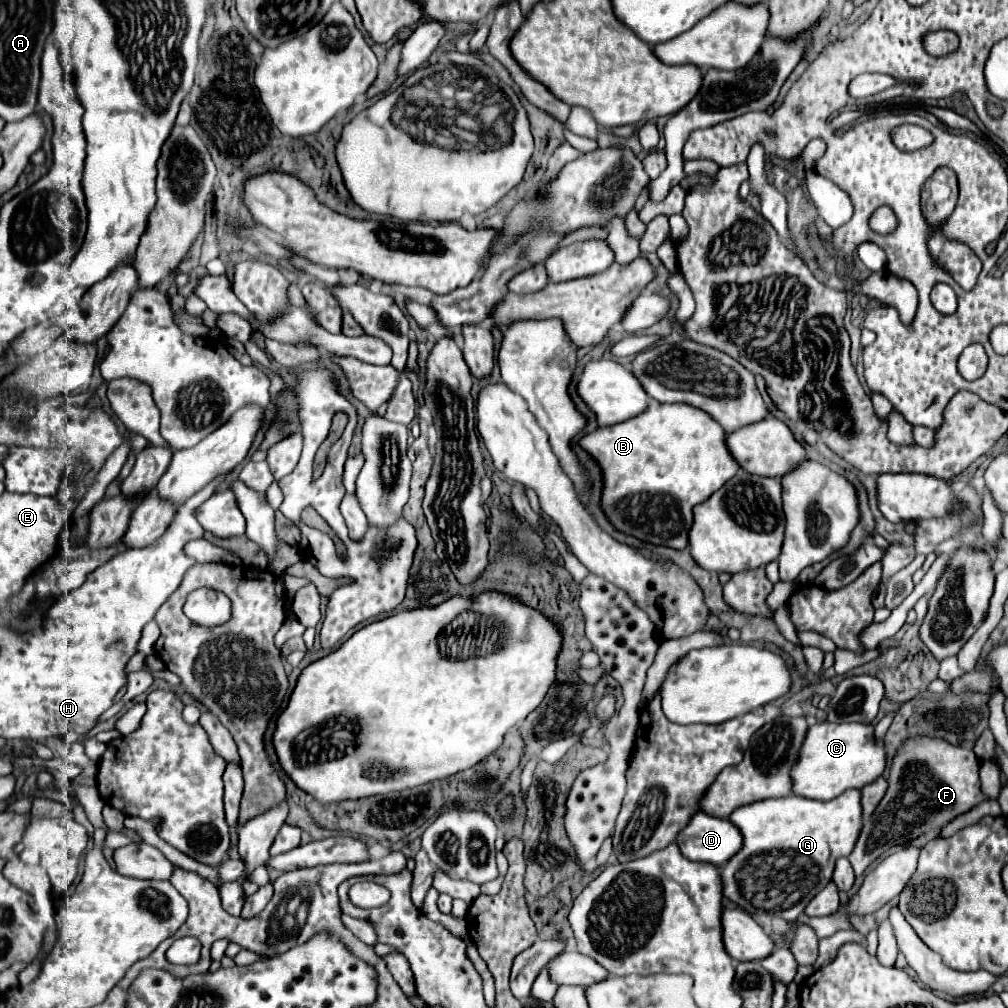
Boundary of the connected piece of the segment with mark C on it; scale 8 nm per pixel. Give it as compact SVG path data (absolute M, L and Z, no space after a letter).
M821 722L807 728L807 740L791 770L793 794L813 800L833 800L849 788L863 788L885 768L885 746L873 736L871 724Z

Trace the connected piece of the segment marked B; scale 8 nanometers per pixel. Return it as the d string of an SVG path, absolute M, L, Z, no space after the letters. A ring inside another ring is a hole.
M649 400L647 410L639 416L607 428L597 428L595 432L585 434L579 440L579 446L597 460L603 472L603 494L599 504L611 526L641 542L675 550L687 546L687 534L693 524L693 506L707 500L741 468L725 446L725 430L719 428L711 416L687 404L659 404L657 400Z

